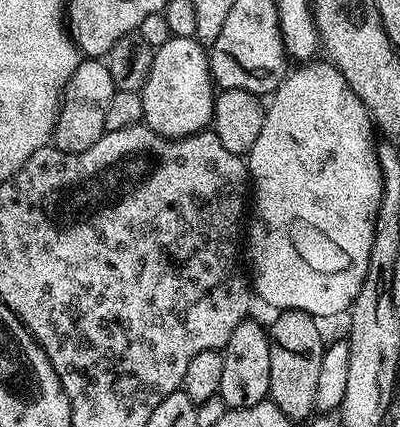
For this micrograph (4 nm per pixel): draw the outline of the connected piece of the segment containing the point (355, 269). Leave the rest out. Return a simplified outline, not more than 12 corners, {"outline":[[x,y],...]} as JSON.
{"outline":[[291,70],[248,156],[252,287],[354,302],[382,200],[370,112]]}

